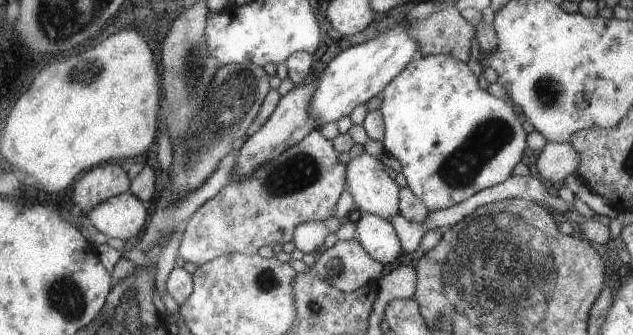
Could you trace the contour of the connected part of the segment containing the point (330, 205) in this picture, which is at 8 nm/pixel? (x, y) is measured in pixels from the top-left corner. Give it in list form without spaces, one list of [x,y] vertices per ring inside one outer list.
[[[319,130],[311,132],[303,142],[261,166],[251,178],[233,180],[217,198],[203,204],[189,220],[181,258],[201,268],[225,254],[257,256],[263,246],[293,242],[297,226],[333,218],[345,186],[349,186],[347,172],[349,166],[339,160],[333,140],[327,140]]]

